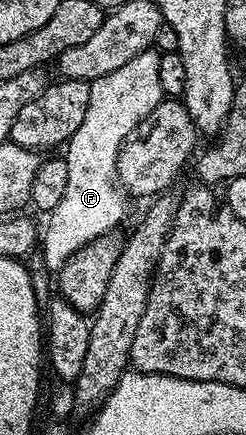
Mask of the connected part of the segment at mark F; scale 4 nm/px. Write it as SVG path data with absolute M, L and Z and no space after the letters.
M149 47L128 59L124 67L89 82L90 98L86 114L78 130L70 136L67 146L69 149L64 153L67 163L67 187L60 203L48 213L50 220L44 231L72 233L72 225L76 223L78 241L82 225L92 223L94 231L94 227L102 223L104 229L107 229L119 217L127 215L127 198L122 197L123 190L118 182L116 159L123 141L164 100L160 83L160 61L159 50Z

